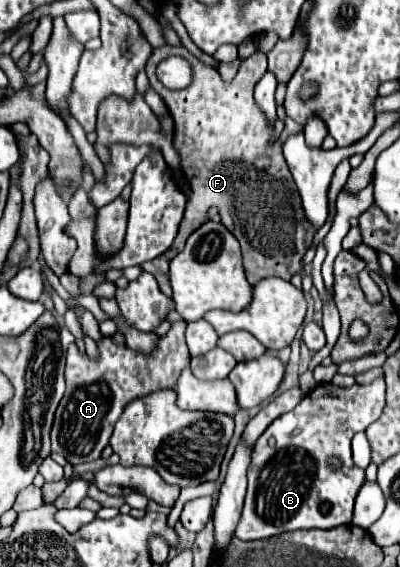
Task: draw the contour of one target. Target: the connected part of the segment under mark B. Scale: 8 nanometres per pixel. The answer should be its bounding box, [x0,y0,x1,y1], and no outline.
[235,378,383,542]

